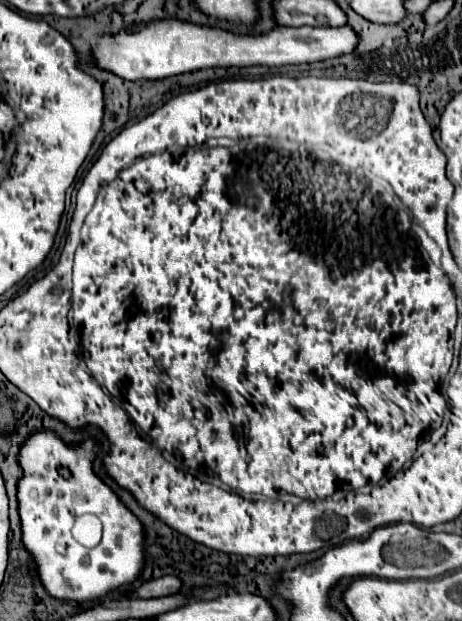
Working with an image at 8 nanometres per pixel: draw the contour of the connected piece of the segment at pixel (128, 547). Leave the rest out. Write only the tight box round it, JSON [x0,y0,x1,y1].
[18,430,144,600]

